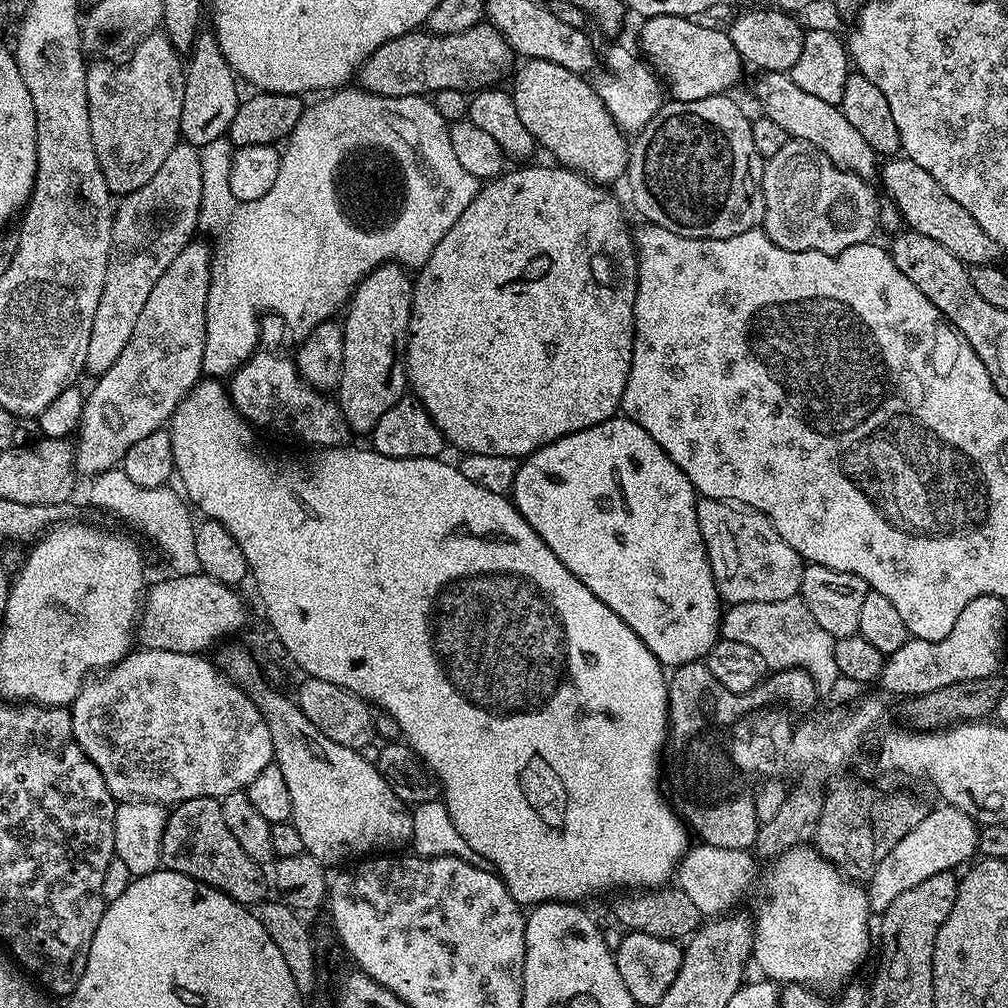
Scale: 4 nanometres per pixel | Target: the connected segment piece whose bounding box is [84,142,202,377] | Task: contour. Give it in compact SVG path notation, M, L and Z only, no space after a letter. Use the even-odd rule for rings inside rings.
M177 142L166 154L162 166L138 190L119 197L112 218L110 254L106 266L106 282L98 310L94 310L94 326L90 326L90 347L86 349L85 369L93 377L106 374L118 354L126 350L138 314L154 290L154 282L162 278L162 270L182 254L182 250L197 235L199 208L202 202L202 162L200 149L185 142Z

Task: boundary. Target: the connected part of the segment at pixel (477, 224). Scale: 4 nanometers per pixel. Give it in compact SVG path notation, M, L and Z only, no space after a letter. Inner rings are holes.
M516 166L516 169L505 171L496 177L495 180L487 181L476 193L476 197L470 202L470 206L466 206L466 210L462 210L462 218L458 218L458 222L454 222L454 226L450 226L450 230L446 230L446 238L442 238L442 242L438 242L438 246L434 246L434 254L430 254L430 258L415 273L414 283L412 285L412 317L408 323L408 350L404 354L404 364L408 367L408 383L411 395L420 401L420 405L430 414L430 418L438 426L438 430L444 435L445 441L449 445L452 444L456 448L461 448L461 453L467 454L498 454L499 456L515 456L523 458L537 452L542 446L546 446L550 442L554 442L558 438L562 438L571 432L578 430L586 430L595 424L601 424L612 419L621 411L620 400L624 397L626 390L626 382L630 374L630 366L632 365L632 339L636 333L636 319L634 318L634 298L636 297L636 283L638 282L638 266L636 265L636 242L634 239L633 229L628 229L628 224L624 221L624 212L620 209L620 204L614 197L608 193L607 187L598 183L593 183L587 177L579 172L572 171L569 168L561 166L553 166L554 168L524 168L528 166Z

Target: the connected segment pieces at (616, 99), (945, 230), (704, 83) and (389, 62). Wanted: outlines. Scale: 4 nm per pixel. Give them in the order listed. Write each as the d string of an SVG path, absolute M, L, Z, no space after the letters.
M620 44L610 45L608 53L605 56L603 53L602 64L608 67L612 76L604 76L594 84L613 122L625 134L639 134L666 102L666 88L661 77L635 51L633 52Z
M900 154L895 158L888 158L883 161L882 167L878 172L878 180L884 183L884 188L889 192L891 203L896 205L900 211L901 221L911 231L918 234L926 234L926 238L934 238L941 246L946 246L954 258L958 258L963 264L975 266L978 264L996 264L1001 259L1002 253L998 242L970 218L970 213L962 210L918 162L909 160L907 156Z
M663 16L650 18L639 25L639 51L646 57L647 63L662 77L671 99L682 102L694 102L698 98L710 98L727 93L740 80L742 61L738 50L734 50L734 42L728 37L727 31L707 28L704 22L686 16Z
M481 22L470 30L462 30L458 34L435 35L427 30L405 32L404 35L378 46L370 58L360 67L358 73L359 87L365 92L382 94L383 96L422 96L436 93L447 88L461 90L483 90L489 86L501 83L504 75L509 75L514 53L511 45L503 34L493 24Z

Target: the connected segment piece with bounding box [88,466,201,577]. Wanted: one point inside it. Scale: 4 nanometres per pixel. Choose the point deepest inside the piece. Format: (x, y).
(162, 513)

